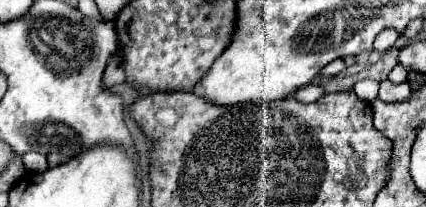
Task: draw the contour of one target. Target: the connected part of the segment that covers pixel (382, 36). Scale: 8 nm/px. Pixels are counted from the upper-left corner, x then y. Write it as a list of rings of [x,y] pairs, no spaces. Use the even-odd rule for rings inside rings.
[[[393,28],[384,29],[375,39],[373,47],[378,52],[384,52],[393,47],[399,34]]]

